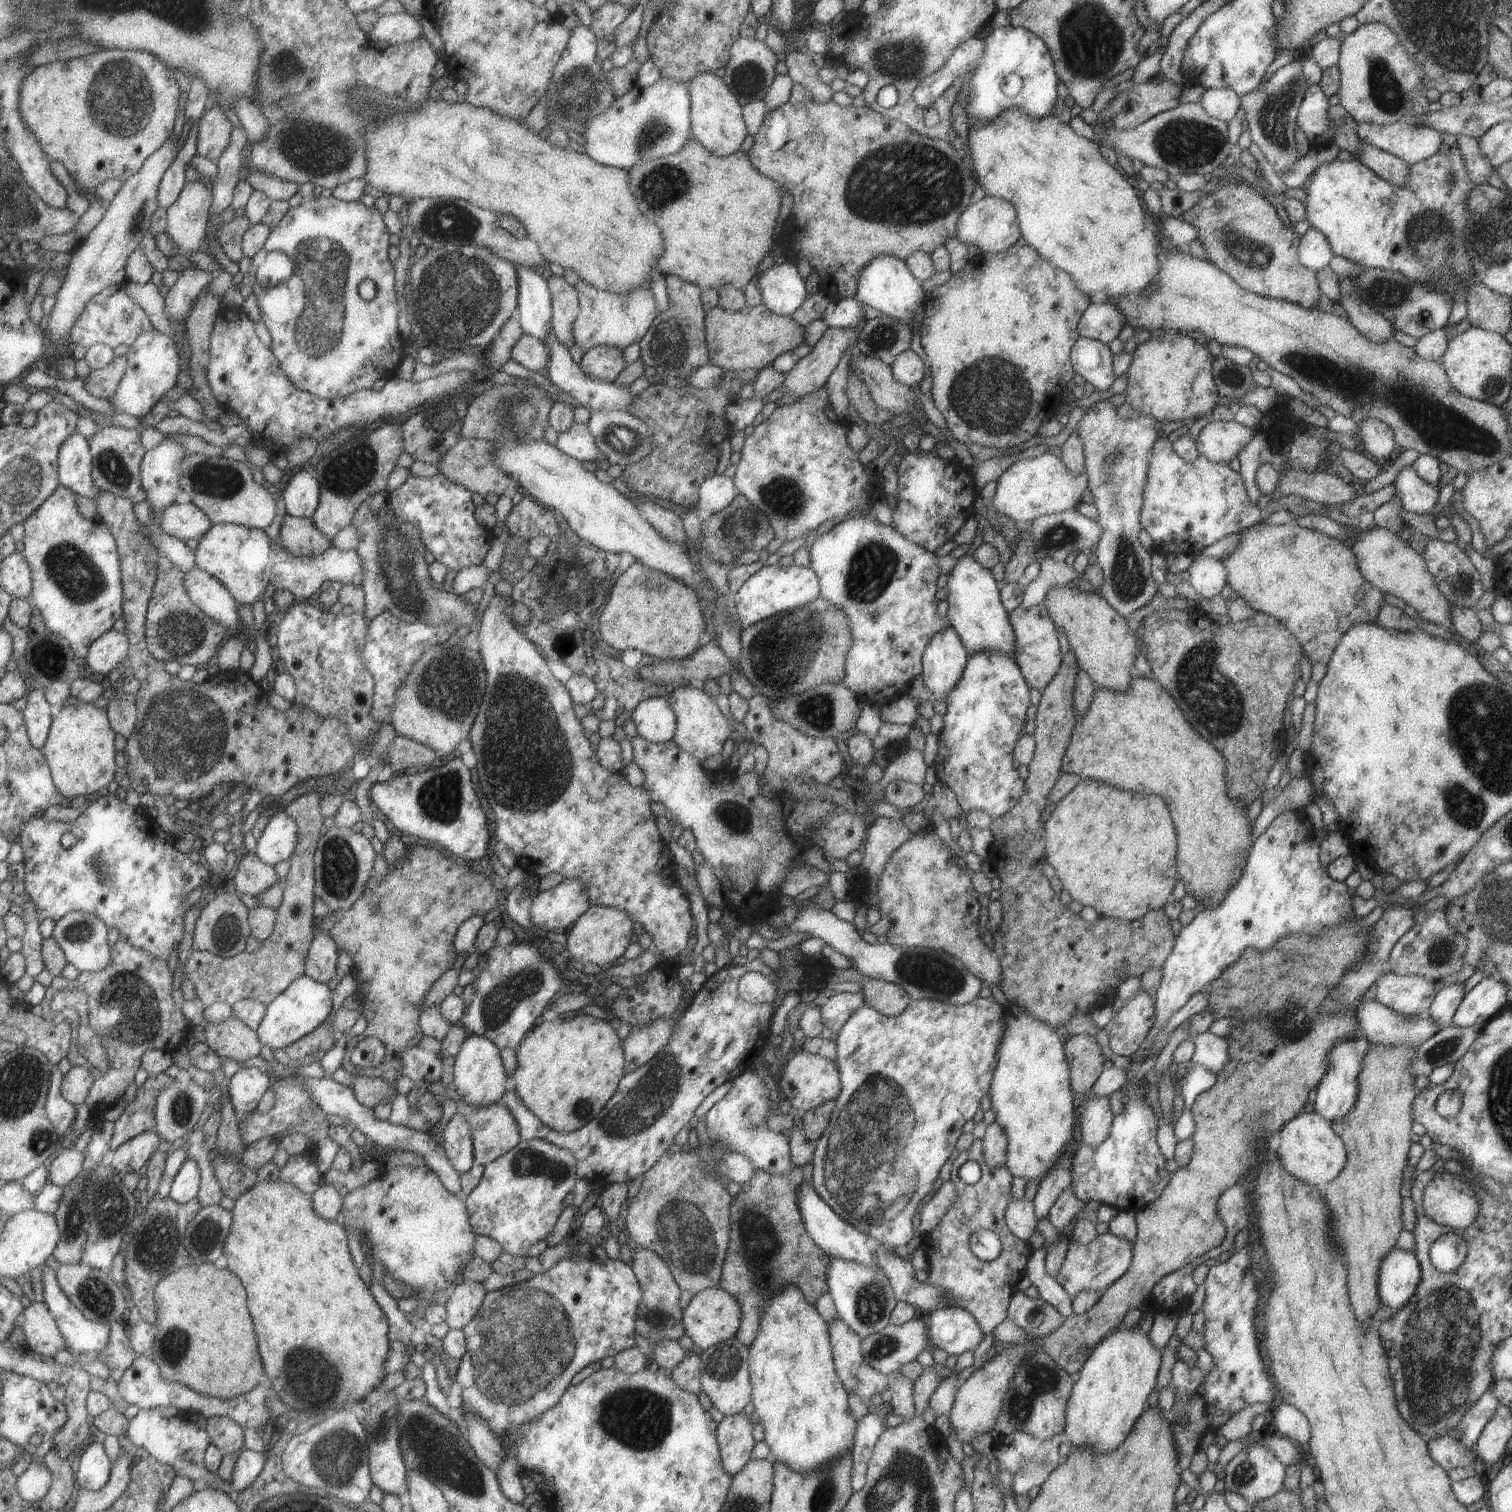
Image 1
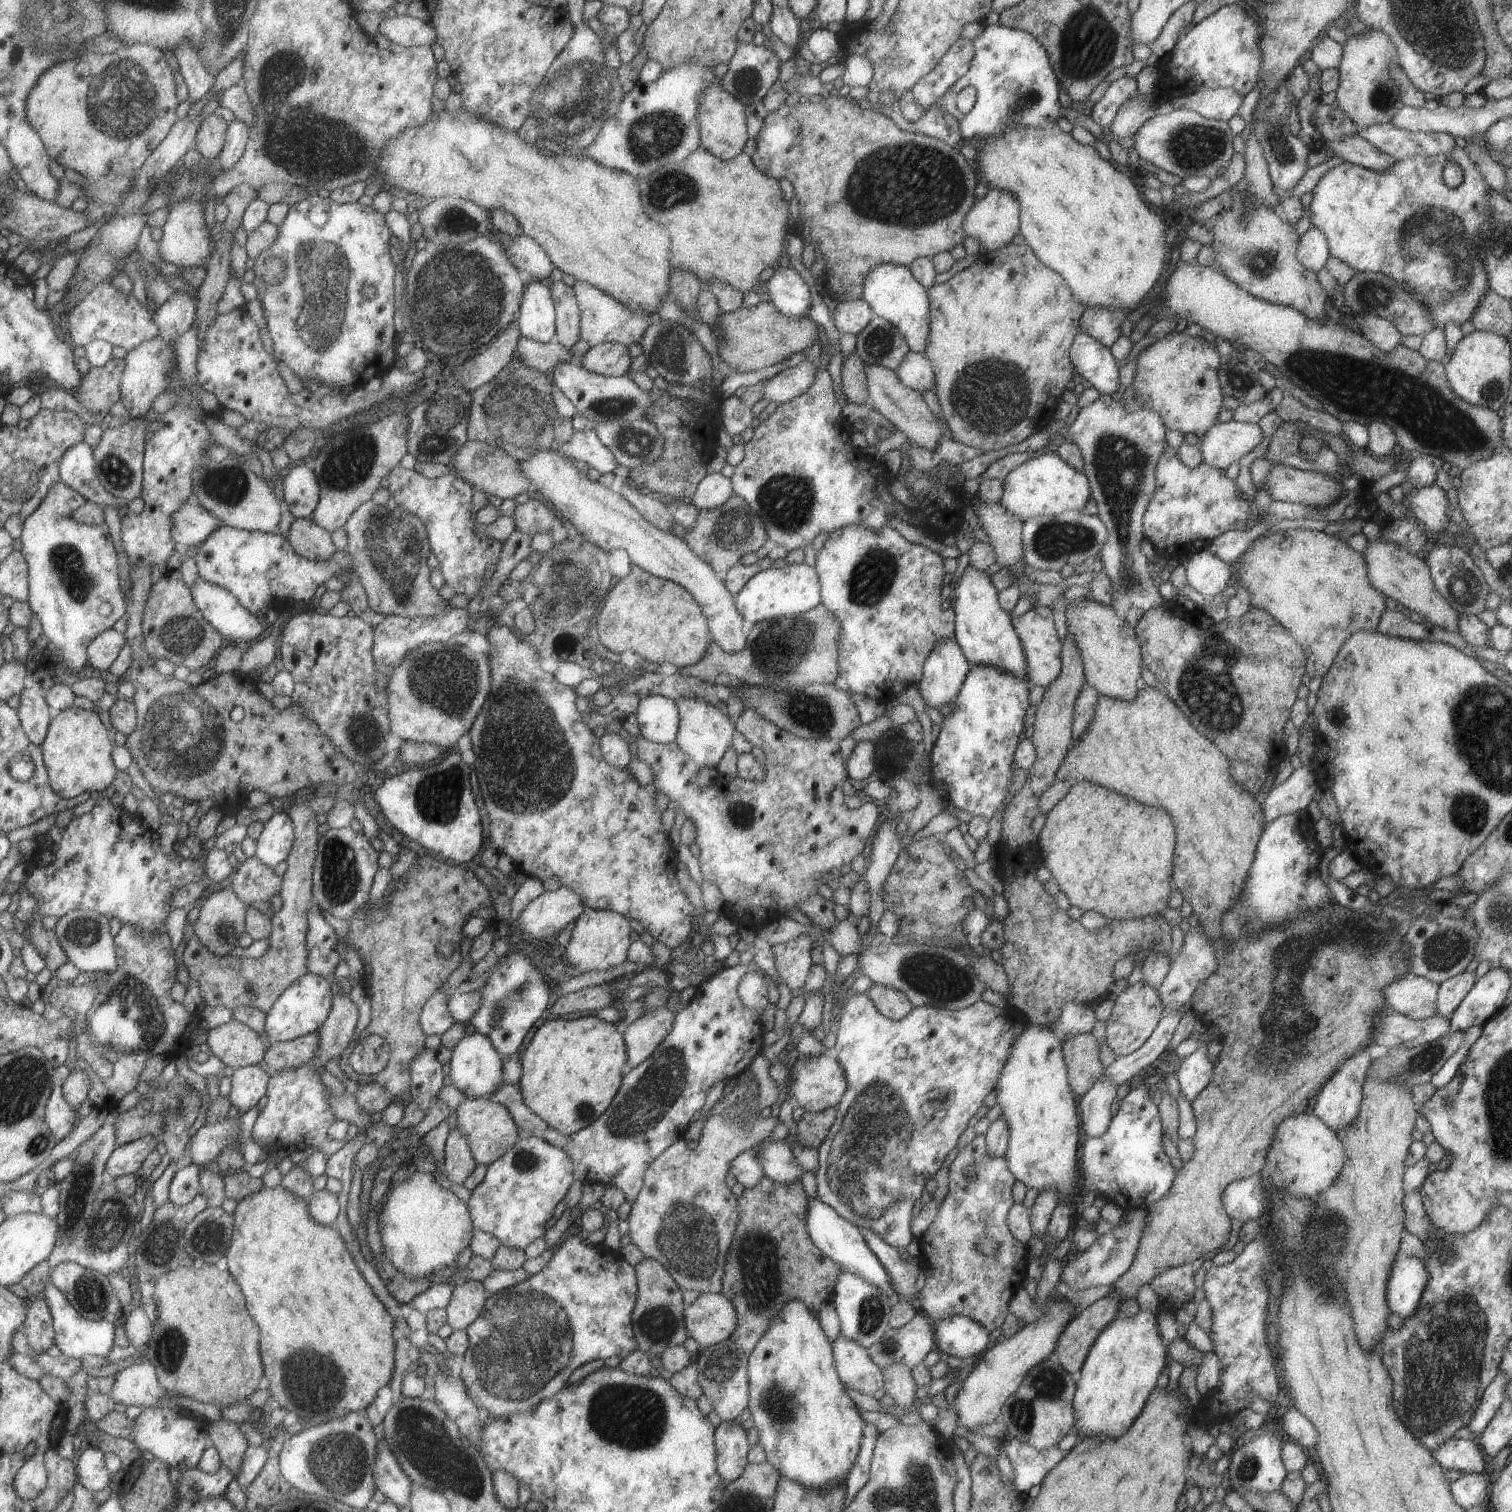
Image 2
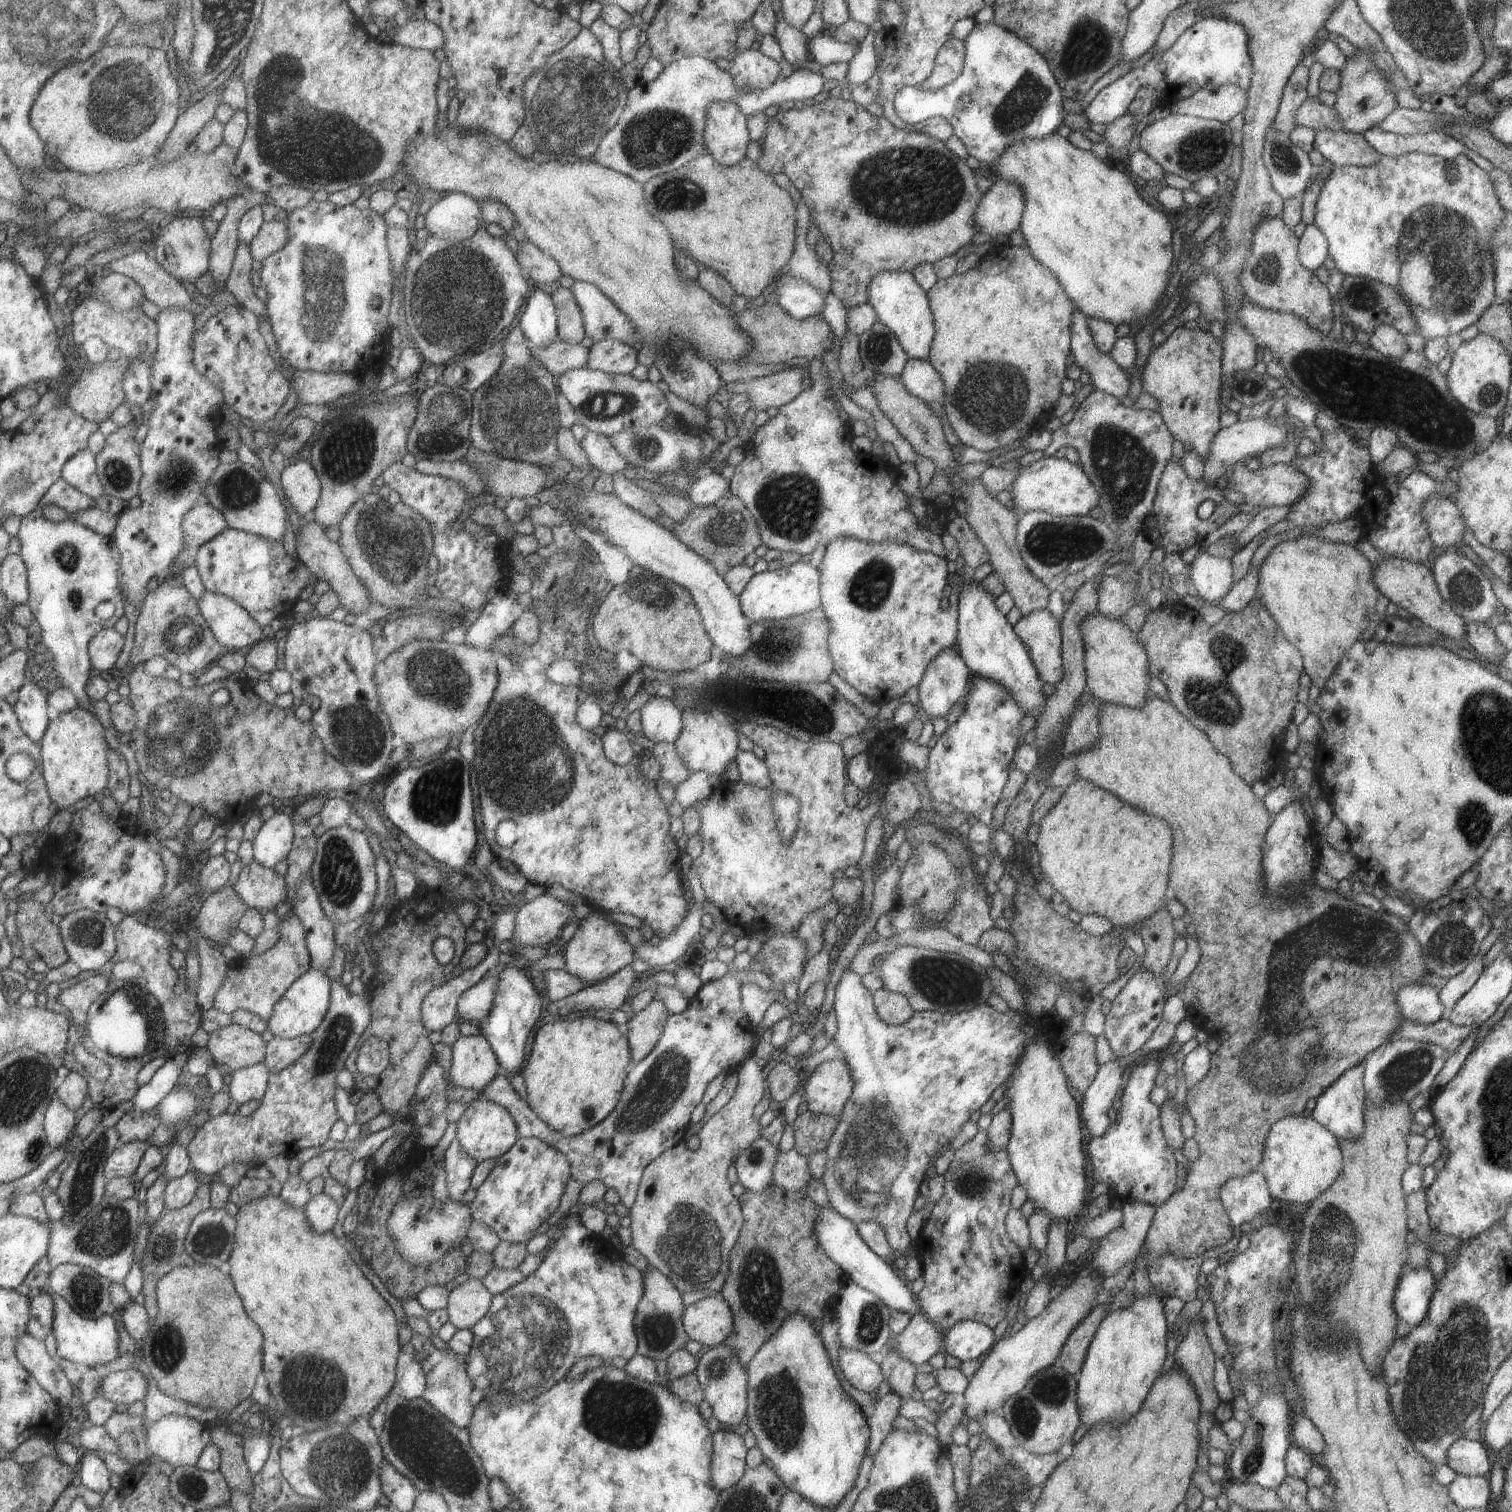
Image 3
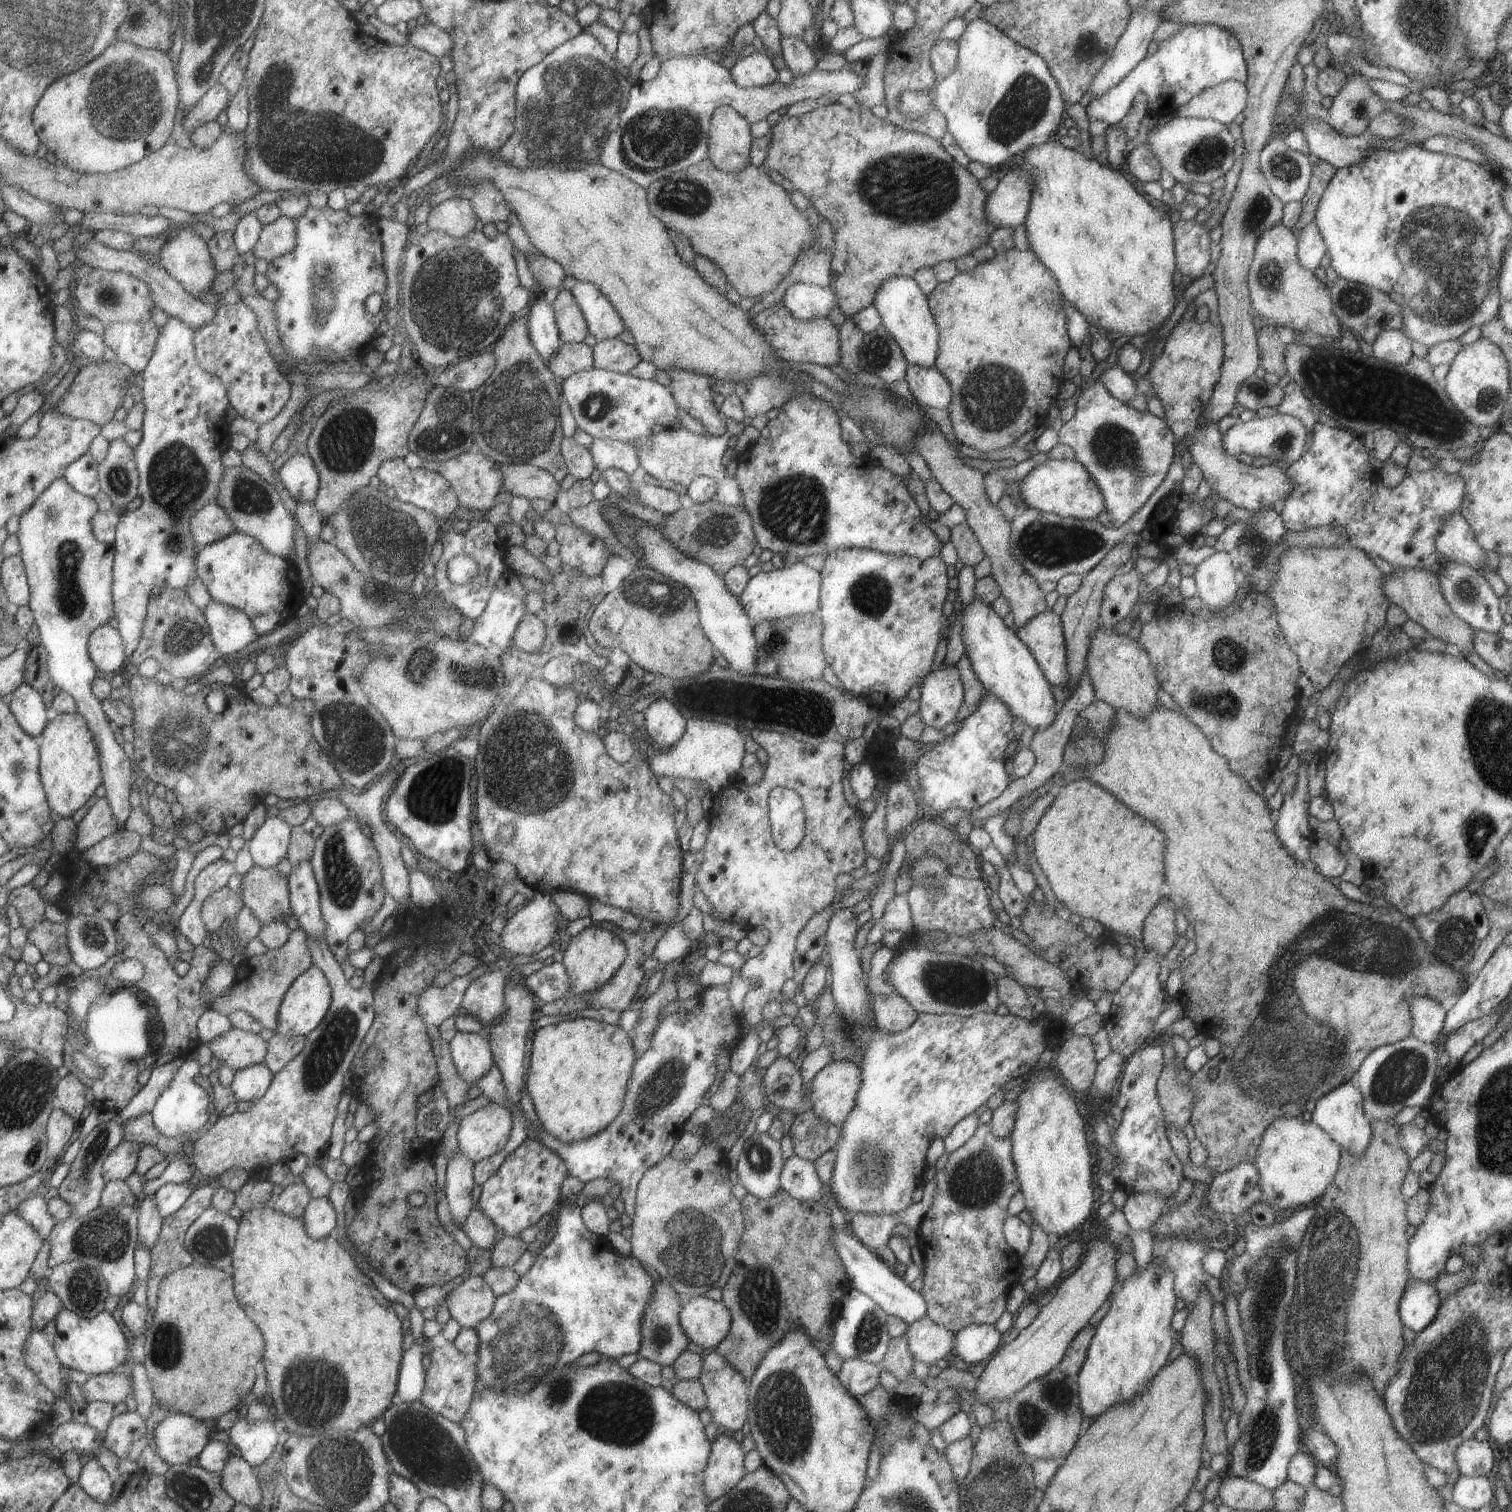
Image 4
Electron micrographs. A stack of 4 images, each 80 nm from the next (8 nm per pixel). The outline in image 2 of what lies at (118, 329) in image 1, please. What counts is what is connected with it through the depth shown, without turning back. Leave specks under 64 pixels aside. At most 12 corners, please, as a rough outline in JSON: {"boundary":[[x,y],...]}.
{"boundary":[[109,281],[68,315],[69,337],[127,351],[160,334],[150,310]]}

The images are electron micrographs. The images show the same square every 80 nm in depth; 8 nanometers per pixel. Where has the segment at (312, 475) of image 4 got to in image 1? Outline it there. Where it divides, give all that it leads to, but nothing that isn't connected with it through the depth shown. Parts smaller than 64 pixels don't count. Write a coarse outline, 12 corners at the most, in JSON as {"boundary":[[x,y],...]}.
{"boundary":[[305,470],[281,493],[286,515],[310,519],[319,488]]}

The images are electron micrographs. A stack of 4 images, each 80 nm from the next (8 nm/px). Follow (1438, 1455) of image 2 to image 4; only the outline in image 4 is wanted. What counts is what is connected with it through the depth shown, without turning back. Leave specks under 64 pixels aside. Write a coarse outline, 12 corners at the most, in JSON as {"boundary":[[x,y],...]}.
{"boundary":[[1464,1440],[1454,1450],[1459,1475],[1487,1477],[1493,1445]]}

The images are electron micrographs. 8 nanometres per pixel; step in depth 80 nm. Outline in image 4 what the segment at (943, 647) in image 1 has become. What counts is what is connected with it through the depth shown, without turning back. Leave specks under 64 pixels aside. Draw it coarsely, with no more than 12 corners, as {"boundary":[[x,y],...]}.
{"boundary":[[955,664],[930,670],[919,716],[936,730],[954,722],[963,700]]}

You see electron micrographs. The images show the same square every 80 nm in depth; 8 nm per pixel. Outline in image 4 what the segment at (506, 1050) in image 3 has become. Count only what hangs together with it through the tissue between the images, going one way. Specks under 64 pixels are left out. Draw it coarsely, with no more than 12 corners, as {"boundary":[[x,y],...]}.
{"boundary":[[507,977],[503,1012],[484,1027],[510,1100],[505,1146],[474,1163],[483,1184],[528,1138],[519,1105],[525,1042],[537,1017],[523,980]]}

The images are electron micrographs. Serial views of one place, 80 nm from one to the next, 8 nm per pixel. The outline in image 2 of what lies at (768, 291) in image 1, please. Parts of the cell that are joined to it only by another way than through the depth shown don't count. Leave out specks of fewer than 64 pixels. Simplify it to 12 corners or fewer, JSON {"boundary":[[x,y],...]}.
{"boundary":[[775,266],[762,289],[780,314],[805,317],[809,288],[793,268]]}

